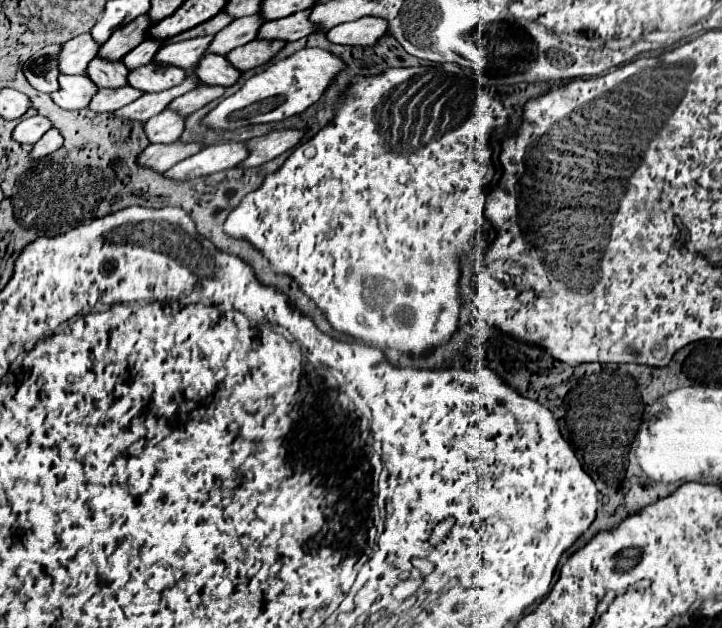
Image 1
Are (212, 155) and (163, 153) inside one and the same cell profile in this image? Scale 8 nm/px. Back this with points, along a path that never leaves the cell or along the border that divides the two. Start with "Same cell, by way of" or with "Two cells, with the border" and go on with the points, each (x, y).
Two cells, with the border (164, 173), (173, 168), (177, 162), (193, 156), (193, 154), (203, 150), (204, 147)

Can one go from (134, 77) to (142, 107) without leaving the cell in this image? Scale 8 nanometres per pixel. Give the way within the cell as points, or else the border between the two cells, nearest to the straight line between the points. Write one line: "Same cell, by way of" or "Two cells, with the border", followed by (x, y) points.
Two cells, with the border (144, 93), (162, 92), (163, 90), (173, 88), (173, 86), (178, 86), (185, 80), (188, 71)

